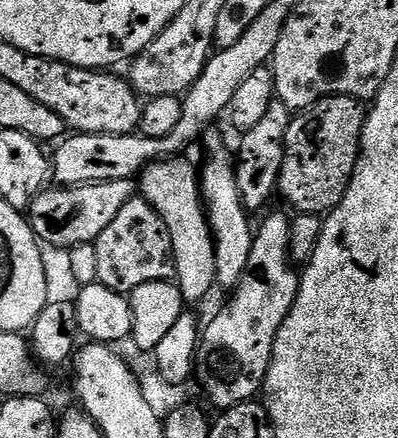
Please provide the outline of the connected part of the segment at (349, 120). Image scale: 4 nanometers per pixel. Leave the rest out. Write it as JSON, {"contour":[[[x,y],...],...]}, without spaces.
{"contour":[[[329,95],[328,98],[320,99],[293,118],[286,133],[284,164],[280,170],[278,184],[279,198],[284,198],[293,207],[293,212],[323,216],[339,205],[350,185],[360,156],[360,138],[364,132],[365,118],[365,104],[353,95]]]}

